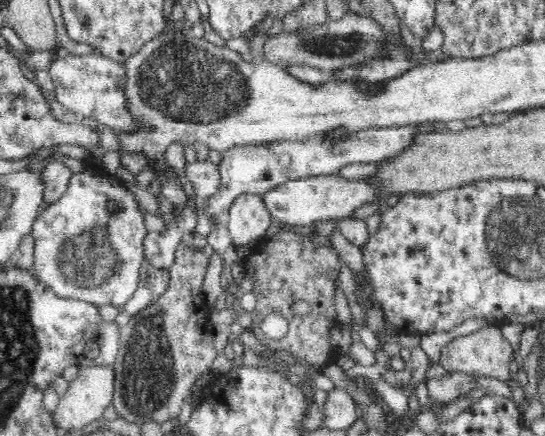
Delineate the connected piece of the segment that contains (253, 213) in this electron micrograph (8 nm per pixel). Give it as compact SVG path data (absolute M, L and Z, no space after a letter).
M244 193L232 202L226 220L232 243L249 245L253 240L265 239L273 219L262 195Z

